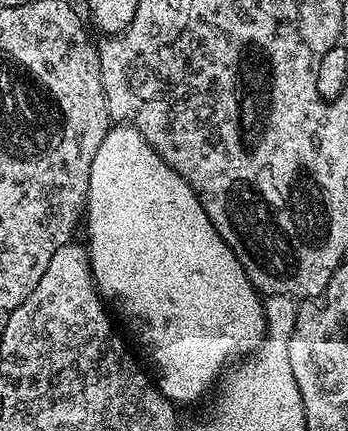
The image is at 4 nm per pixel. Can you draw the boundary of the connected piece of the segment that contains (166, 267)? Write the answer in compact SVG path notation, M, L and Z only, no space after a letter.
M113 125L98 147L94 164L90 164L86 226L87 222L92 281L105 303L113 302L120 309L129 332L148 357L147 365L162 396L176 404L198 401L217 385L229 363L259 346L266 329L261 295L238 264L230 244L210 224L194 188L158 156L134 126Z

